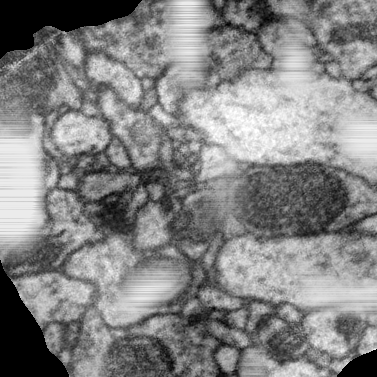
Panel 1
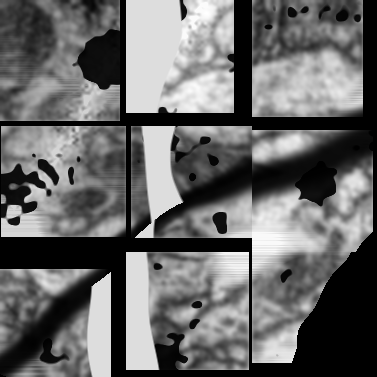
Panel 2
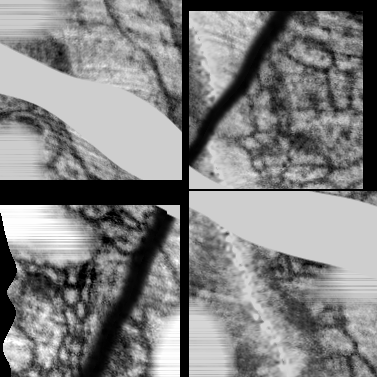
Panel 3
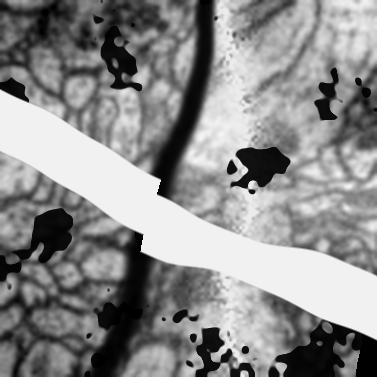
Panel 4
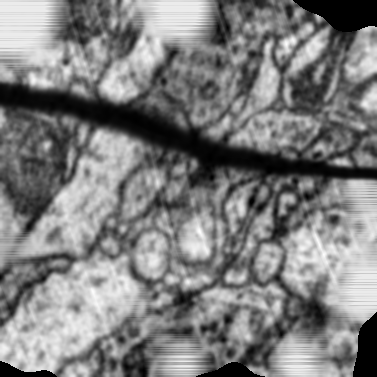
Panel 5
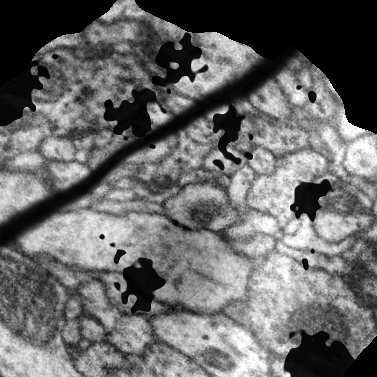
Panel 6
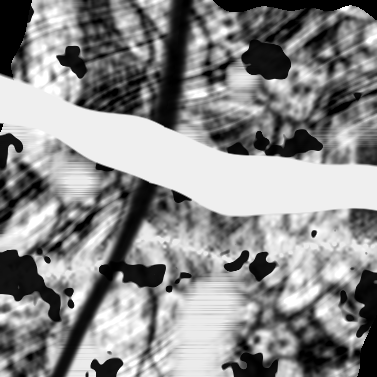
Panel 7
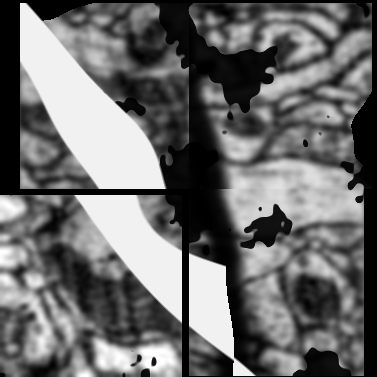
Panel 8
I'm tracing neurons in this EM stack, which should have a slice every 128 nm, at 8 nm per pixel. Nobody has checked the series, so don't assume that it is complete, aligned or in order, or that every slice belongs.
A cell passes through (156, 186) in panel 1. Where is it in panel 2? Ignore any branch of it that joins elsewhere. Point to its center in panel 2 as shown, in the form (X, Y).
(67, 225)

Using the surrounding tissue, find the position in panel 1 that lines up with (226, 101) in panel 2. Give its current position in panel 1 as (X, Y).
(320, 275)

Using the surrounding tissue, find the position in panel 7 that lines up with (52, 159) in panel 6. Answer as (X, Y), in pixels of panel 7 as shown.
(211, 63)

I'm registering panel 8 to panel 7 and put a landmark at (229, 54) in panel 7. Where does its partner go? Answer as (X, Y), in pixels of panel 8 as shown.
(41, 298)

